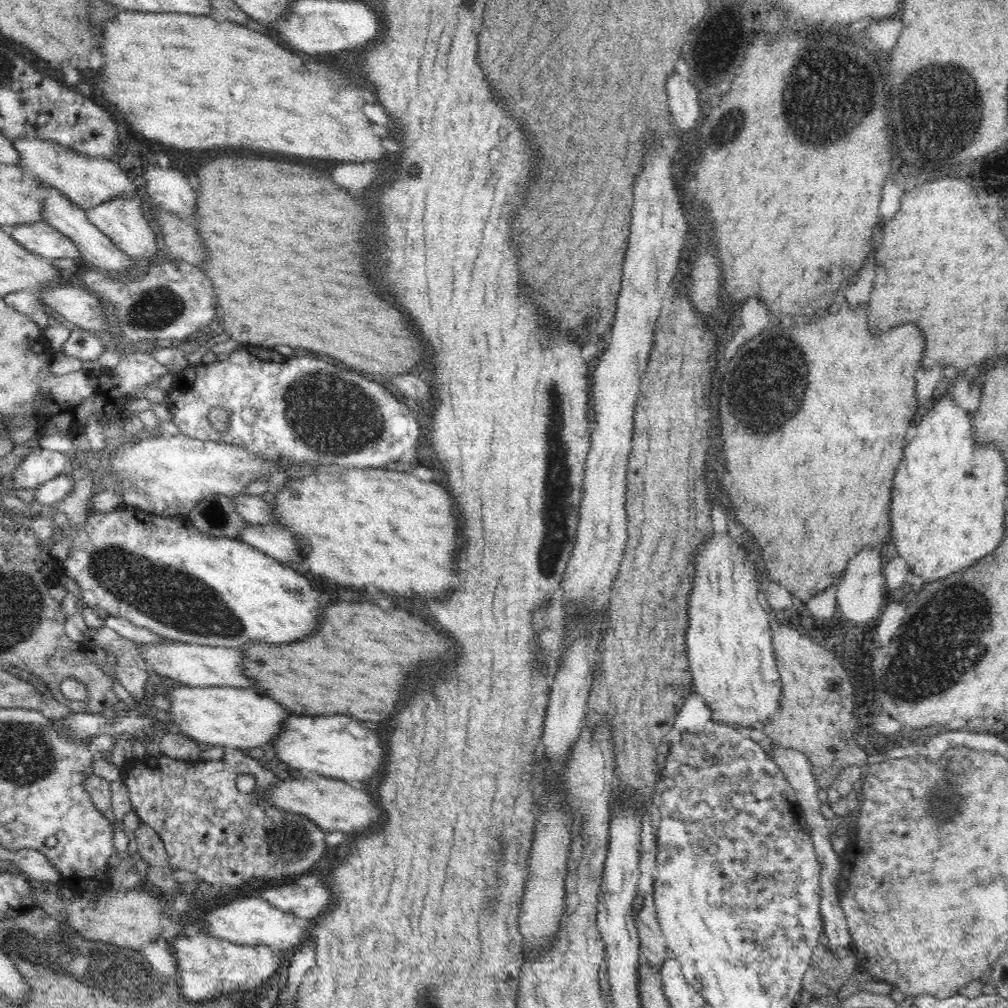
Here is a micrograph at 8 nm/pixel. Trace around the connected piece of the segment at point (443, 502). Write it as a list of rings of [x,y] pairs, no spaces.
[[[320,465],[318,468],[312,468],[310,472],[302,472],[302,478],[296,476],[290,477],[286,482],[280,482],[275,487],[275,500],[271,505],[275,512],[277,522],[291,532],[297,543],[299,544],[303,561],[308,570],[314,576],[324,576],[332,582],[344,584],[344,586],[356,586],[362,588],[366,584],[374,584],[380,590],[386,592],[394,592],[398,596],[412,596],[412,594],[434,594],[434,596],[446,596],[448,594],[448,584],[450,584],[450,574],[452,574],[452,564],[454,564],[454,556],[456,556],[456,528],[458,528],[457,509],[453,503],[453,498],[443,486],[443,484],[429,483],[420,480],[407,468],[398,472],[392,468],[384,469],[380,467],[341,467],[338,465]]]

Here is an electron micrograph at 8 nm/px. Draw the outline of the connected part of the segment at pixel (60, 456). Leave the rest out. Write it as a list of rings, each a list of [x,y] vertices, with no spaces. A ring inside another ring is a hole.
[[[50,449],[30,452],[9,474],[14,488],[34,489],[62,474],[68,474],[71,455]]]

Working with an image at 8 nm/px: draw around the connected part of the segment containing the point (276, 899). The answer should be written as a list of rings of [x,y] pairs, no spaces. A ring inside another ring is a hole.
[[[295,882],[279,887],[264,887],[258,890],[258,896],[268,901],[272,906],[290,912],[298,919],[312,922],[328,904],[332,904],[332,893],[322,884],[305,888]]]

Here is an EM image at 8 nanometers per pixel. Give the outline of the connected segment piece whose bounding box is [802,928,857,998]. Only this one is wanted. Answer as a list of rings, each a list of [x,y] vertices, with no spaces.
[[[822,928],[810,966],[802,978],[802,988],[819,998],[834,995],[856,966],[854,951],[850,947],[832,946]]]

